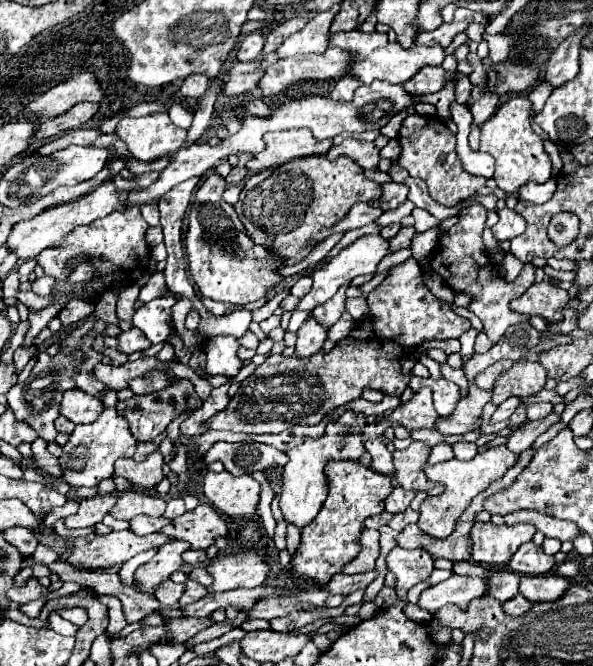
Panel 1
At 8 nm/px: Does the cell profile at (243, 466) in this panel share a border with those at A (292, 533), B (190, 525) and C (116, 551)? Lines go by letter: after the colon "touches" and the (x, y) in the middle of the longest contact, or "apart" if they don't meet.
A: apart
B: apart
C: apart

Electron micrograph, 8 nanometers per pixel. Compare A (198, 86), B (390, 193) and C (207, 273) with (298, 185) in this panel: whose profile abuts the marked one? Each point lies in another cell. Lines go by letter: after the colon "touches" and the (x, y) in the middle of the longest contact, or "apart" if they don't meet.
A: apart
B: touches (379, 196)
C: touches (252, 239)

